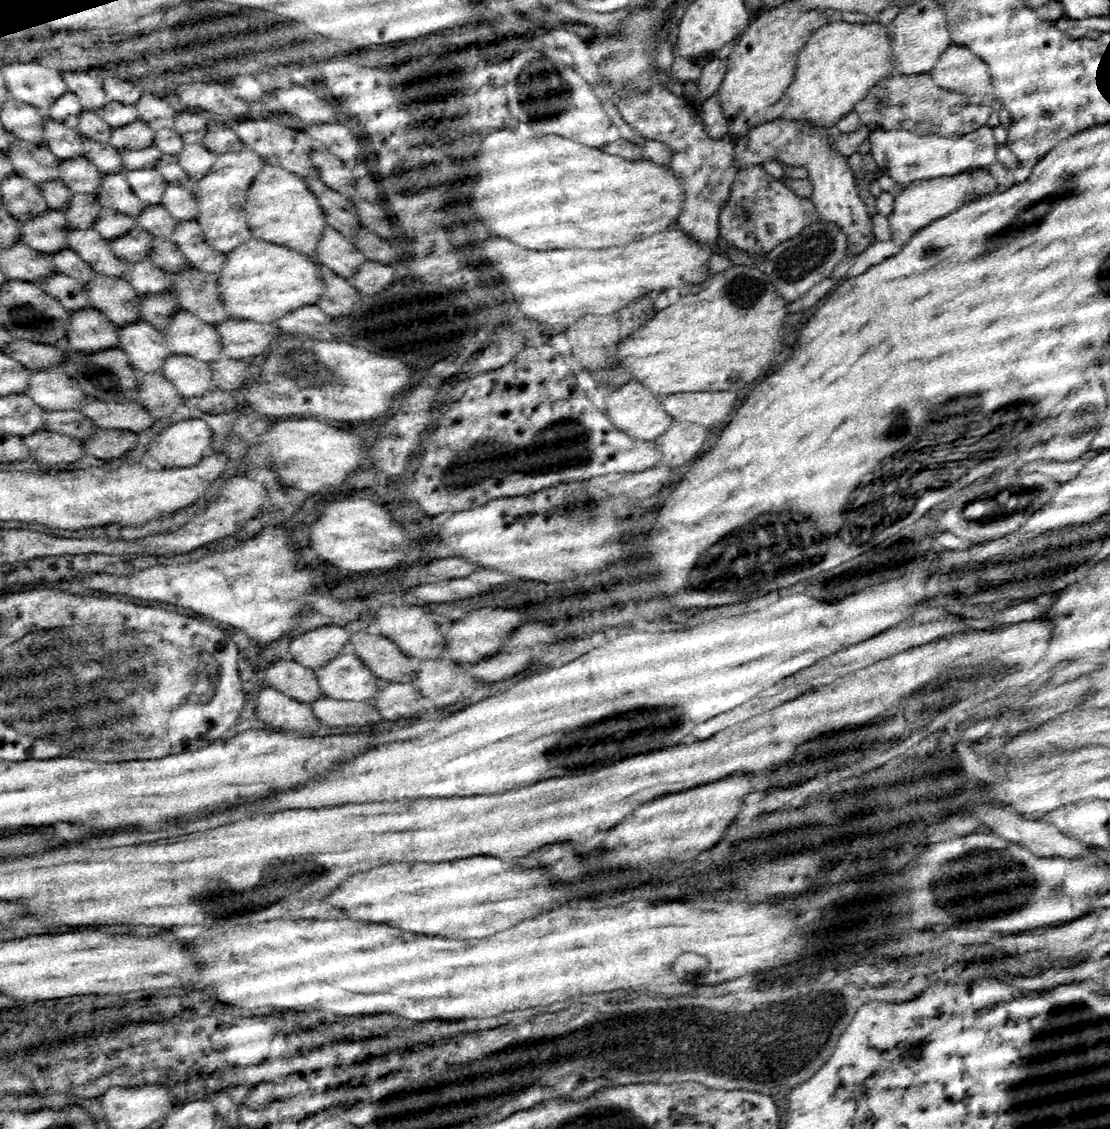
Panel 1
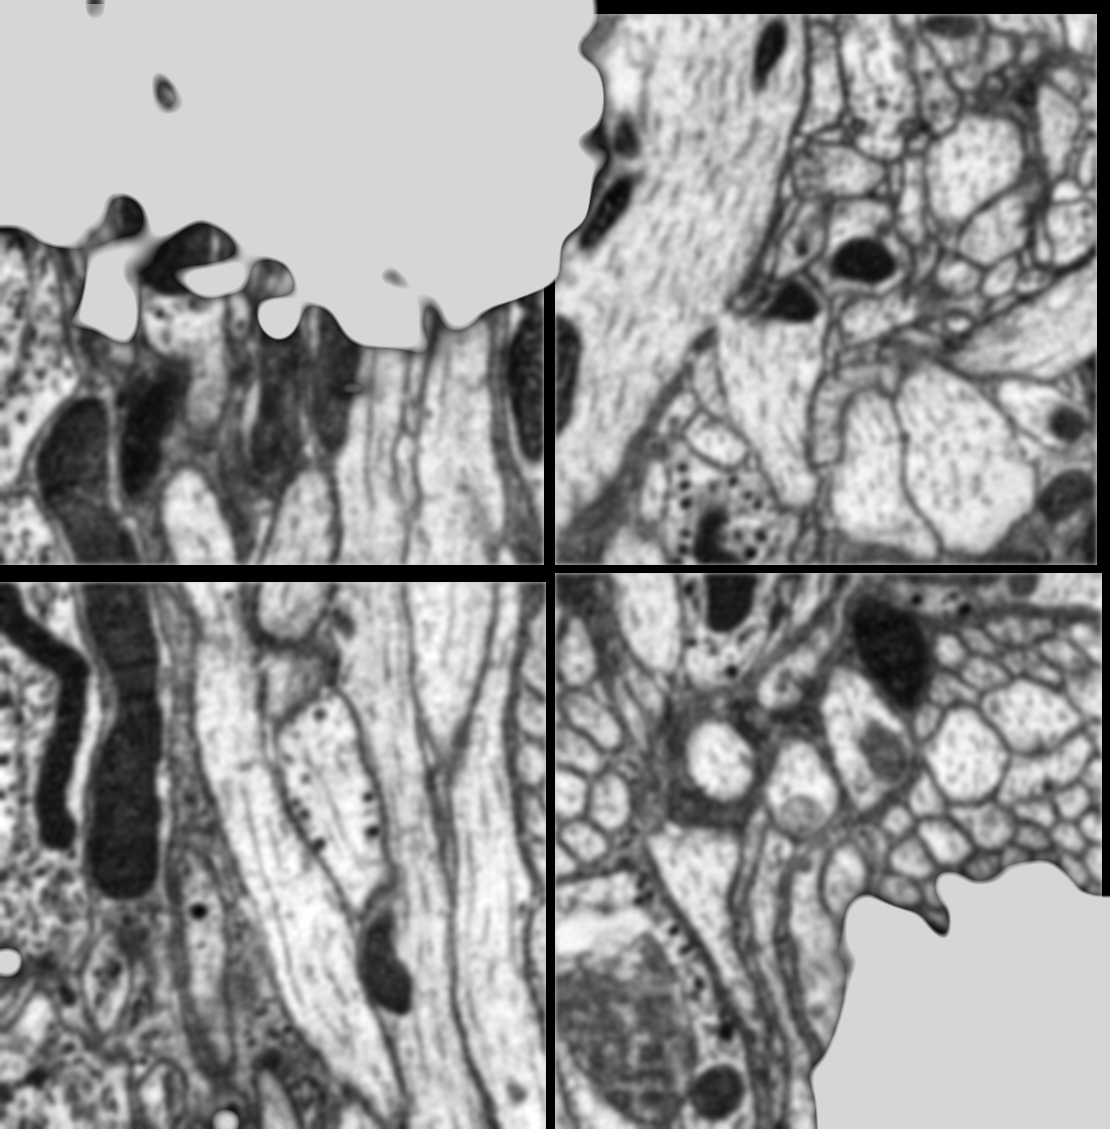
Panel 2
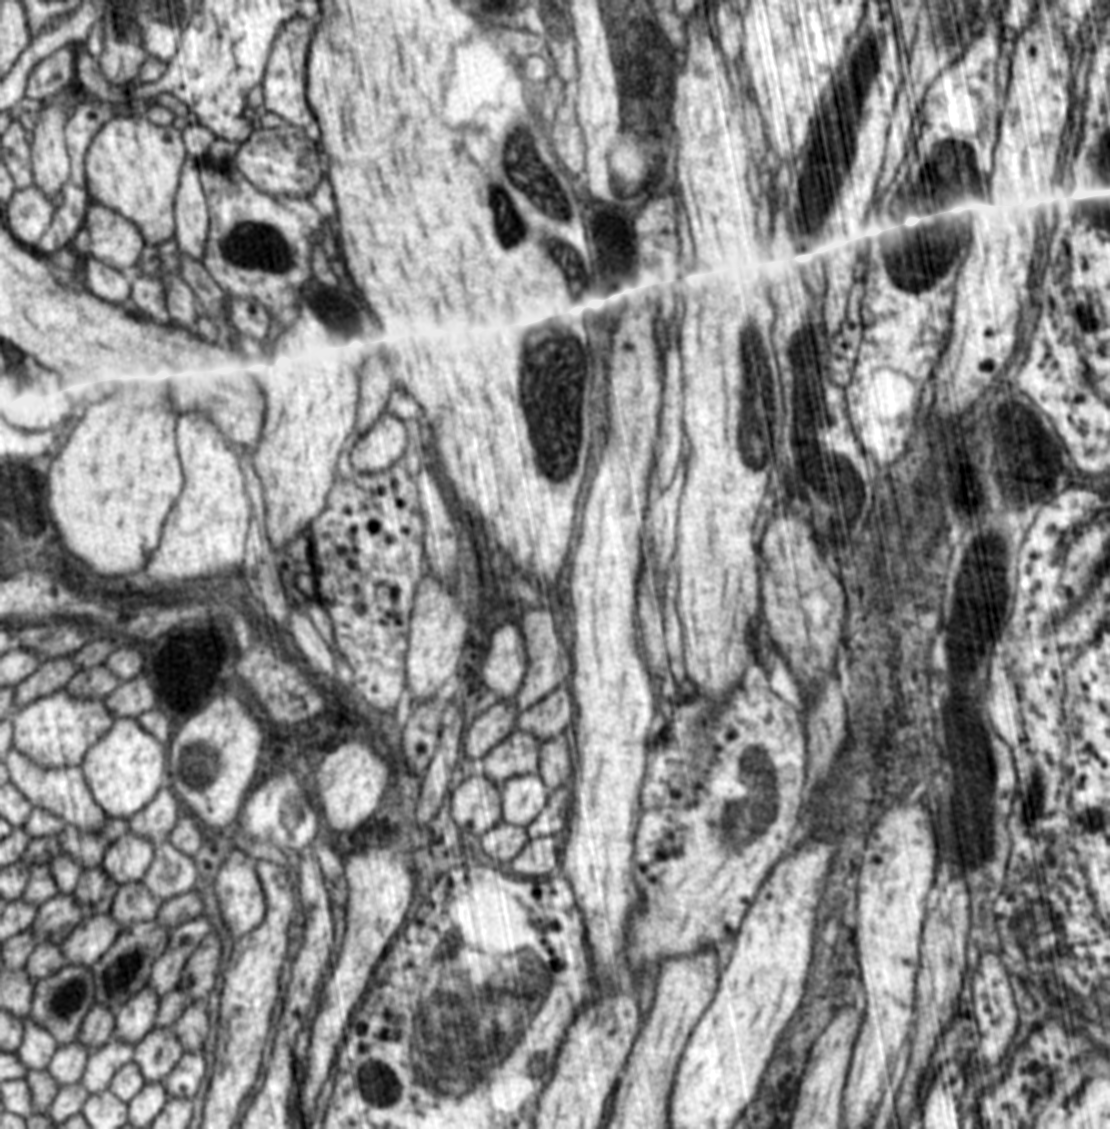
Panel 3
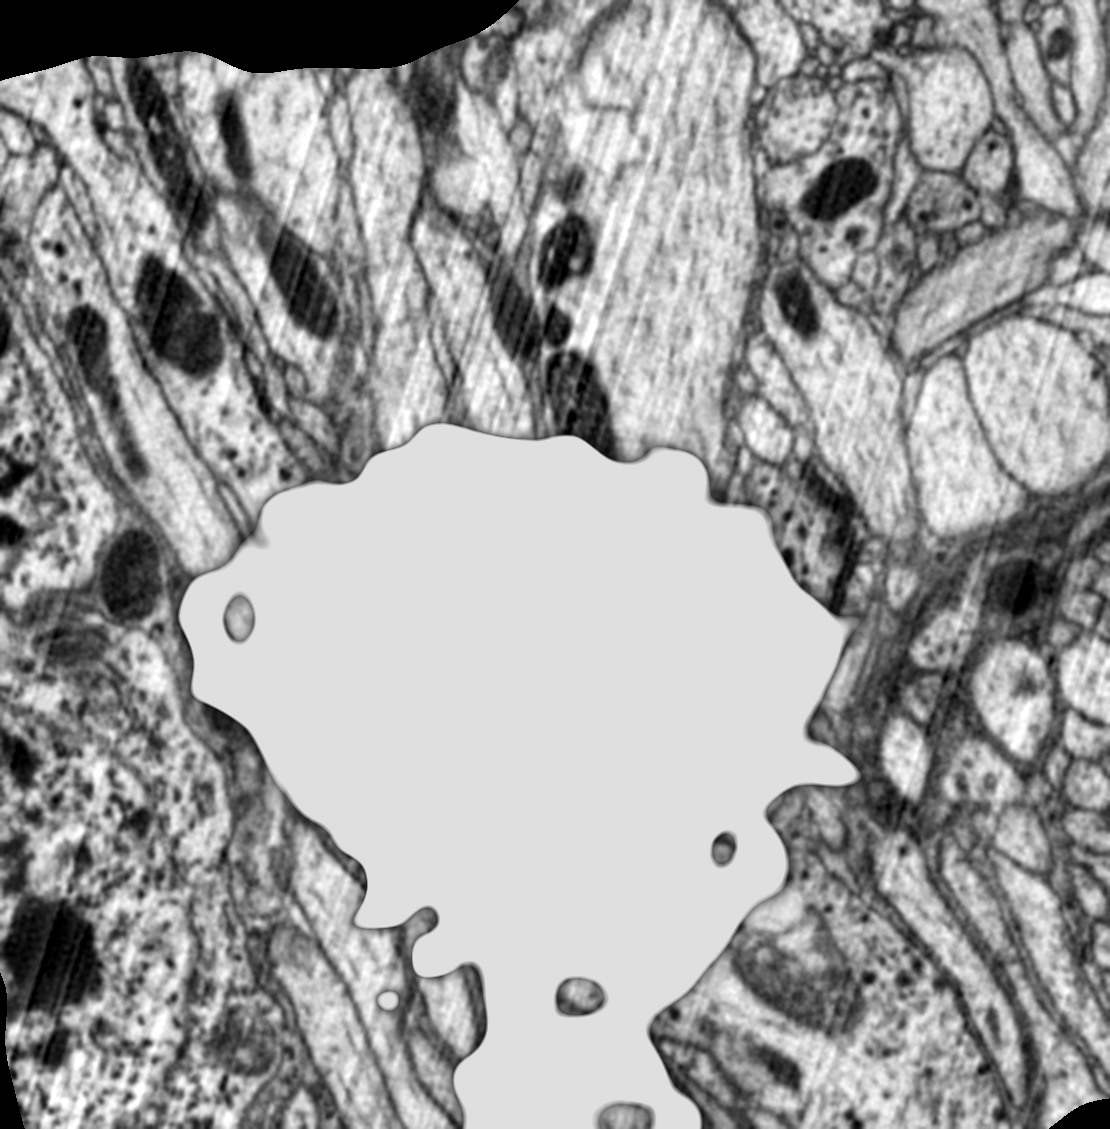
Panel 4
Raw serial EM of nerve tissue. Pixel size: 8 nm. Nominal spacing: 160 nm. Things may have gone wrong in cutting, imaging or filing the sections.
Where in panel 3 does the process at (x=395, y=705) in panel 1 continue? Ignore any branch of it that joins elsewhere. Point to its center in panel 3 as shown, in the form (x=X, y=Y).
(x=554, y=762)

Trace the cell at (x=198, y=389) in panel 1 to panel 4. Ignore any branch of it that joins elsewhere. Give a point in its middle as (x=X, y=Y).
(x=1087, y=785)

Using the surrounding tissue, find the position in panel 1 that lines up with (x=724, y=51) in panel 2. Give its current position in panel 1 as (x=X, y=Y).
(x=992, y=293)

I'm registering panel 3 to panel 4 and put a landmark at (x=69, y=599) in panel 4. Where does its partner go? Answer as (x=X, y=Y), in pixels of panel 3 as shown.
(x=1099, y=460)

